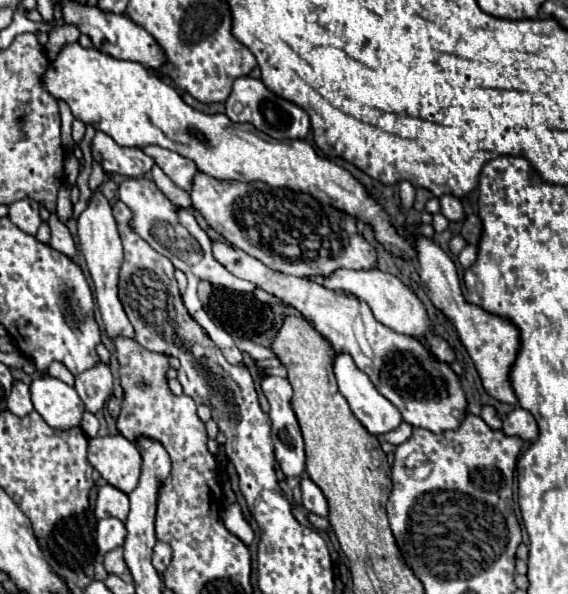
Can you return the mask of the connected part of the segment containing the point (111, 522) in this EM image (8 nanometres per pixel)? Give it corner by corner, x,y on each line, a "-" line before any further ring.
108,517
108,519
98,521
96,543
98,543
100,553
108,553
108,551
120,547
124,543
124,537
126,537
126,527
120,519

